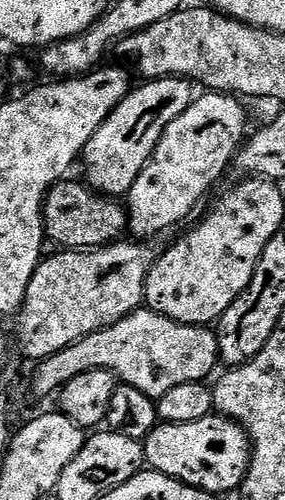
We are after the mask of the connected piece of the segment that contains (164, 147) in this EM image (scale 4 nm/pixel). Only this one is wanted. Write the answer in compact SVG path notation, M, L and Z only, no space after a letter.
M203 91L192 100L191 105L161 135L154 155L145 163L141 175L137 175L137 183L125 194L127 211L127 229L135 239L151 239L154 233L162 229L171 229L179 225L195 209L195 204L210 191L211 185L219 181L219 176L228 168L232 168L235 154L239 152L245 141L247 129L247 113L243 110L244 102L238 96L229 93Z

